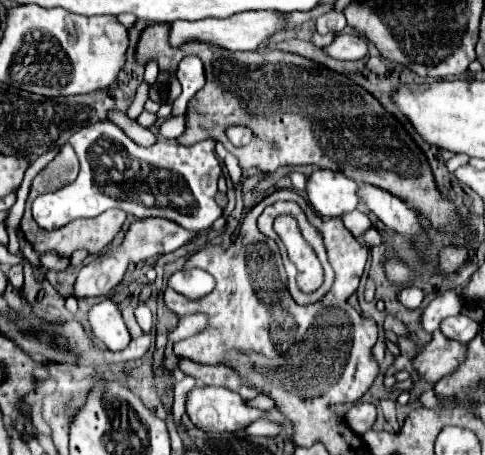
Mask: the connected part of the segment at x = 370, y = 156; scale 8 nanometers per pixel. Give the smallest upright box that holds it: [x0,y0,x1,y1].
[135,24,463,234]

